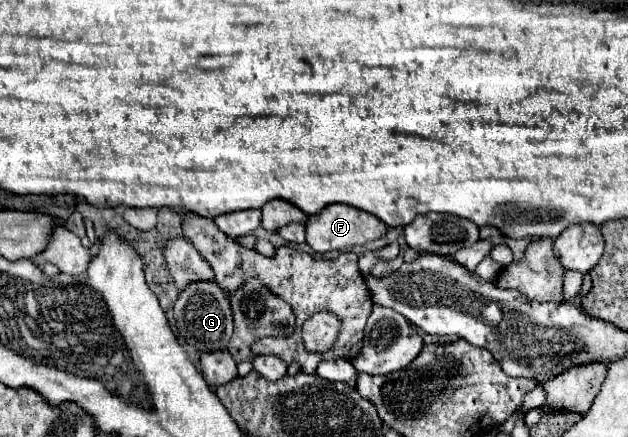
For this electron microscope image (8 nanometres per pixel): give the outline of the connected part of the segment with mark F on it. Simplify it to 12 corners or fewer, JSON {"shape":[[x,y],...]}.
{"shape":[[330,204],[306,220],[316,252],[364,246],[386,234],[376,216]]}

